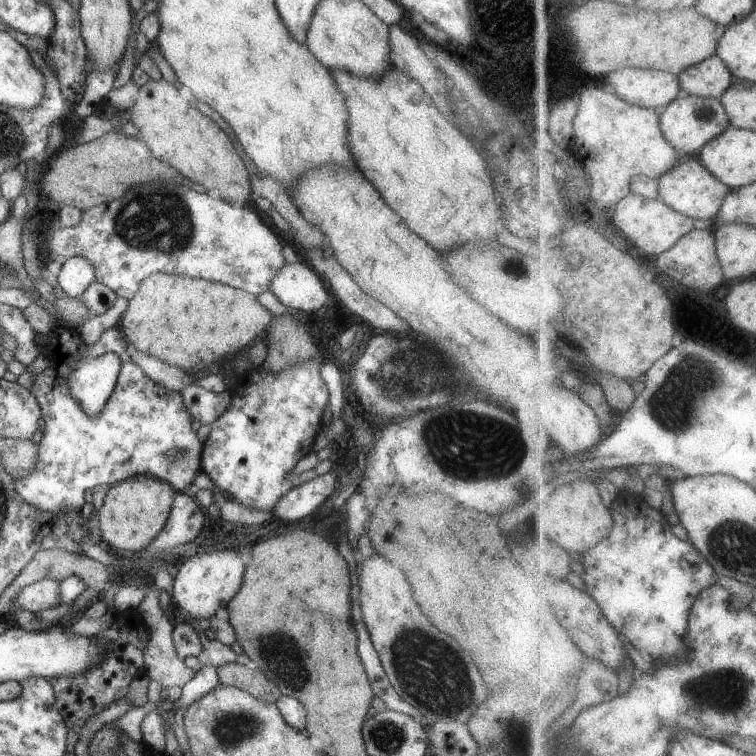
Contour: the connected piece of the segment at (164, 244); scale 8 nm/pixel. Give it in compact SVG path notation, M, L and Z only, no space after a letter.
M154 182L150 186L146 184L128 188L122 198L90 208L83 213L78 226L62 226L56 217L45 216L42 218L46 224L44 244L50 254L67 259L78 256L86 258L95 268L96 281L110 288L117 297L126 300L138 292L143 280L156 272L204 278L259 295L270 292L272 279L286 266L286 260L282 242L253 209L252 204L214 200L208 194L200 194L184 186Z

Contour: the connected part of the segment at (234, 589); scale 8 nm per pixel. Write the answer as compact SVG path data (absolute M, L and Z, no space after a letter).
M231 549L216 550L206 554L198 553L186 559L181 559L173 571L174 584L169 597L180 610L186 610L199 623L209 621L216 615L219 608L227 604L236 596L246 570L241 553Z

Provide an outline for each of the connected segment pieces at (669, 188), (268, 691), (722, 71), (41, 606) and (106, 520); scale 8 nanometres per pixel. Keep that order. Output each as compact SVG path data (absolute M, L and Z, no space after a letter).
M685 157L674 170L666 172L659 181L661 198L666 201L666 204L672 205L672 208L692 218L704 218L715 223L718 223L724 202L733 190L733 188L724 184L724 181L720 180L718 176L714 176L703 161L689 157Z
M228 663L217 669L218 678L224 686L233 686L268 703L275 703L282 695L274 682L262 672L240 663Z
M714 55L680 74L683 90L703 97L721 98L734 86L736 77L722 56Z
M50 578L29 584L18 592L14 607L31 613L54 608L60 600L60 584L62 582Z
M131 476L108 490L98 511L102 538L114 550L134 552L144 550L156 540L168 520L176 491L171 484L151 476Z

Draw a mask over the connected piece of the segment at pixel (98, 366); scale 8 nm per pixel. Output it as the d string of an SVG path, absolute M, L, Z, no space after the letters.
M106 353L96 358L82 358L72 361L72 372L68 372L68 386L74 400L88 417L101 414L110 394L114 392L121 370L120 358Z

